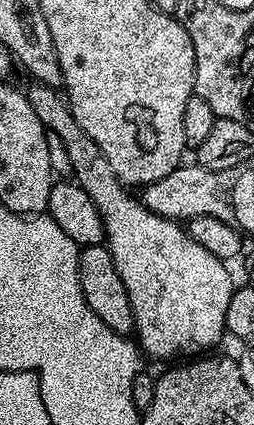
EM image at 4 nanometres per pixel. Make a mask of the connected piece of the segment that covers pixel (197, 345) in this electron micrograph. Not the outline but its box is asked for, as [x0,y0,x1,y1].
[27,81,235,359]

